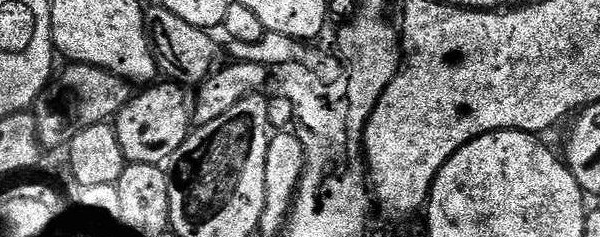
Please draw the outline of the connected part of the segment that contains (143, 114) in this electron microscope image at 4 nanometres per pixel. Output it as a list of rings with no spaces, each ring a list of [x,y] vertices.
[[[162,83],[144,87],[147,89],[140,96],[139,93],[132,95],[127,105],[114,117],[115,133],[130,163],[162,165],[170,161],[173,153],[183,145],[192,131],[193,112],[189,107],[189,96],[183,93],[186,91],[178,83]]]

